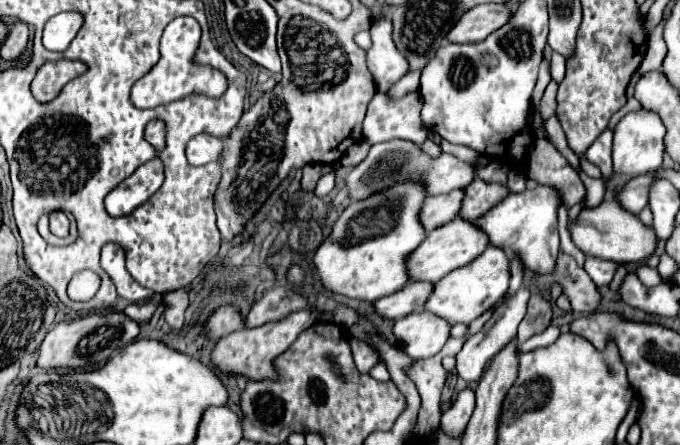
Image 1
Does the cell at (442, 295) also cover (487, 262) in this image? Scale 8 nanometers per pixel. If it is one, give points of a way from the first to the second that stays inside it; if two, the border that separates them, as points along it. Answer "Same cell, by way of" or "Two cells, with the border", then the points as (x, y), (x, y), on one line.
Same cell, by way of (464, 283)

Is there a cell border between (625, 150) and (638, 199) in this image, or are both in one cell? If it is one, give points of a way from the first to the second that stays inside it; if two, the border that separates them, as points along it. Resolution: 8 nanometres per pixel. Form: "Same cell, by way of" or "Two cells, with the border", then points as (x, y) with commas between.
Two cells, with the border (615, 198), (633, 178), (640, 177), (640, 175), (645, 175), (649, 172), (655, 172)

